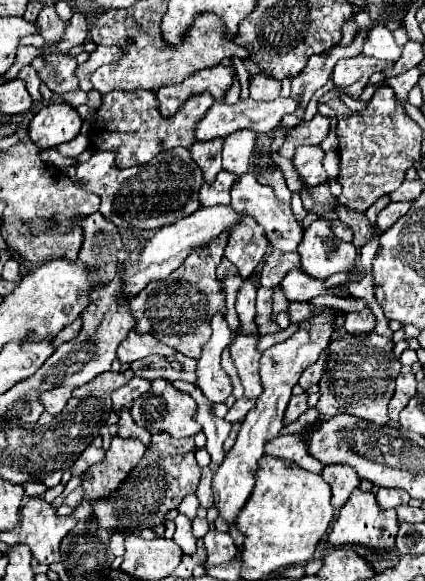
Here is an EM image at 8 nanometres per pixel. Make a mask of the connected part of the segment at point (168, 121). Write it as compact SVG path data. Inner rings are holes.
M137 90L135 93L129 91L111 91L107 95L103 95L103 103L99 107L99 111L95 113L95 119L91 123L91 135L89 135L89 143L93 151L113 151L115 153L115 167L133 167L133 165L143 165L147 161L151 161L157 153L161 151L169 151L177 145L183 147L191 147L191 127L195 127L195 123L205 115L205 111L215 103L215 99L205 91L199 95L193 95L187 103L183 103L179 107L179 111L173 117L161 117L157 111L157 99L155 93L149 90Z

